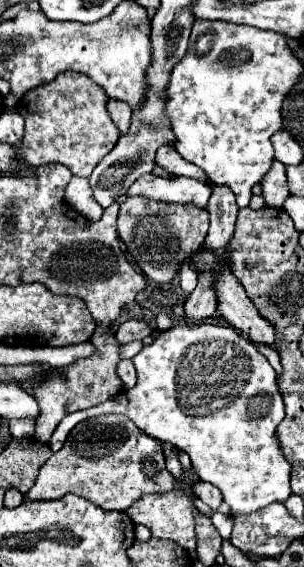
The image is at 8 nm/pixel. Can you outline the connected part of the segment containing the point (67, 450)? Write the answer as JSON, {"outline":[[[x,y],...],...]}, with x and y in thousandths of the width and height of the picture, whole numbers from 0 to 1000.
{"outline":[[[352,730],[352,734],[313,734],[299,741],[273,741],[227,762],[207,790],[181,797],[135,822],[135,832],[109,861],[82,871],[82,882],[188,882],[207,878],[214,871],[253,871],[345,899],[411,903],[470,871],[523,871],[523,868],[556,868],[569,861],[576,861],[576,843],[543,825],[530,780],[457,762],[457,755],[431,741],[418,741],[418,734]]]}

